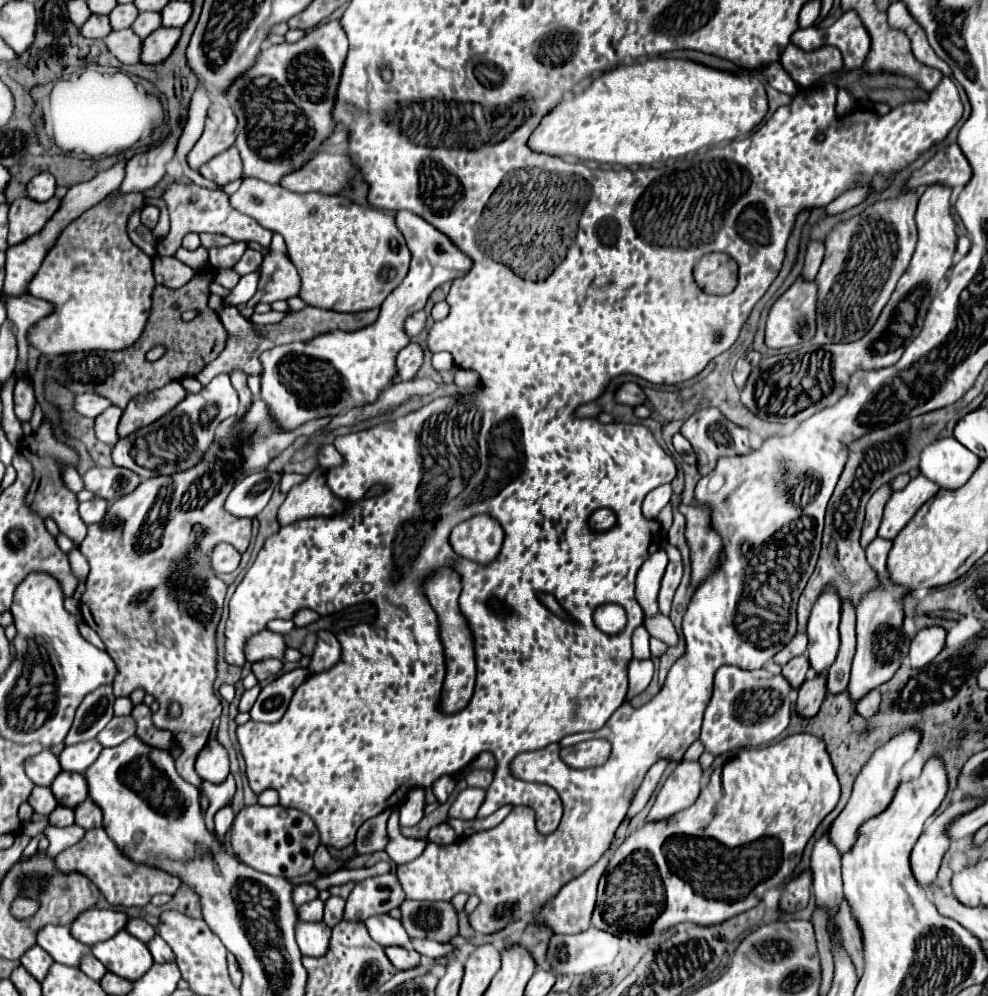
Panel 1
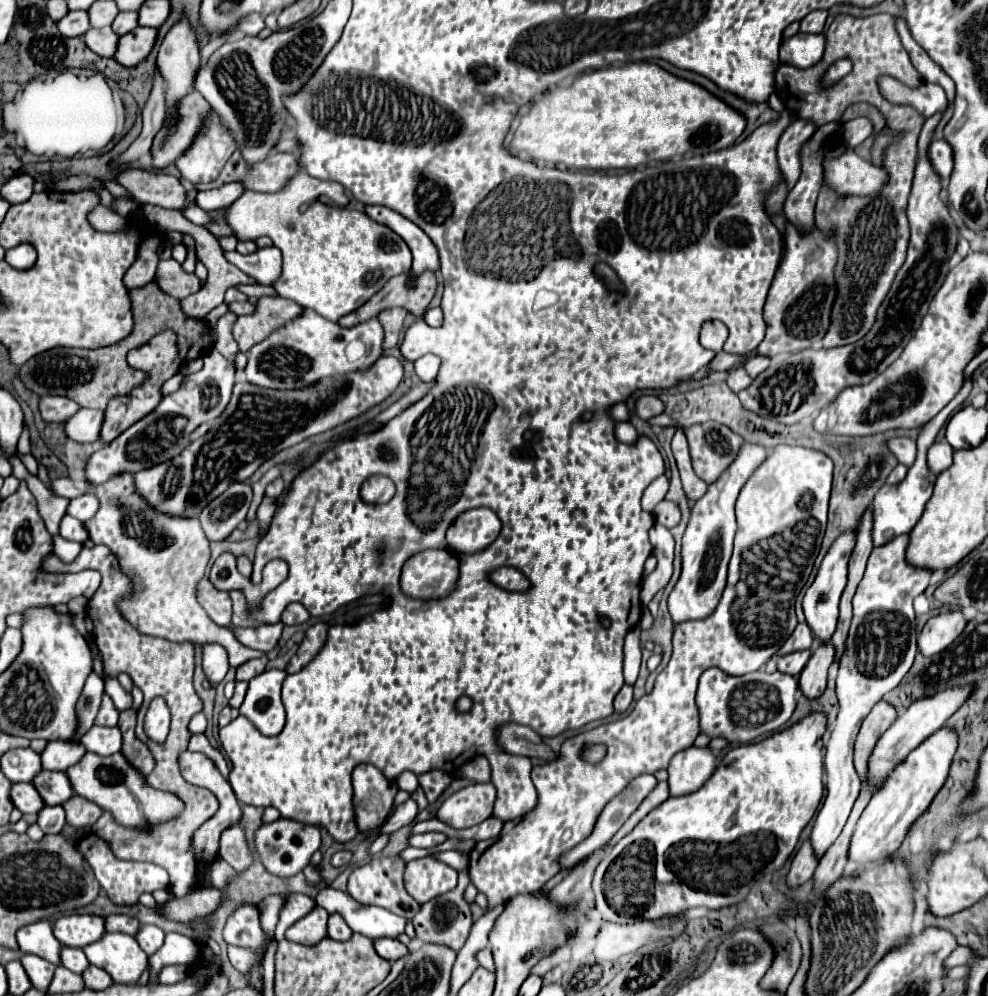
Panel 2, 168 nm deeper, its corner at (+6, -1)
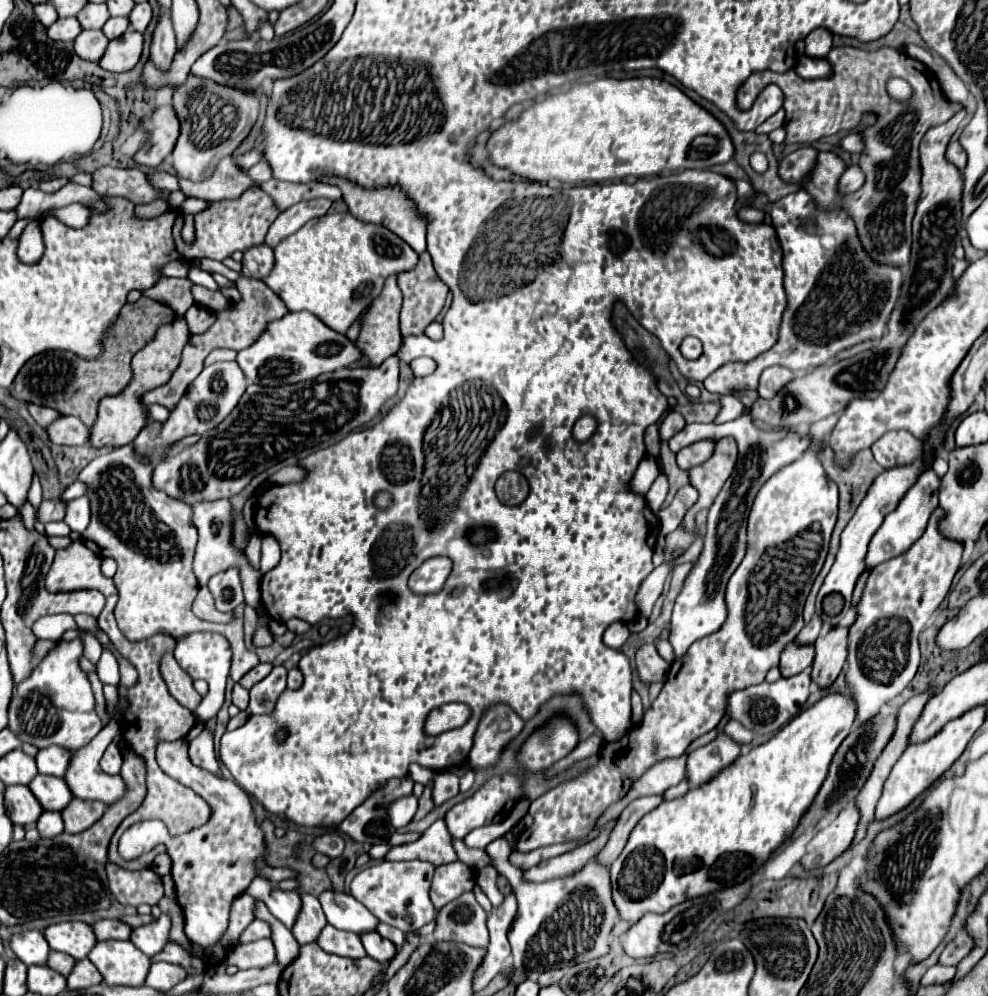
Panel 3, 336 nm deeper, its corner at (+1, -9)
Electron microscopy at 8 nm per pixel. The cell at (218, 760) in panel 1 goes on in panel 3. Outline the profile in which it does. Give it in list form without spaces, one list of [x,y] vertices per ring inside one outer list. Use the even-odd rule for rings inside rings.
[[[160,740],[156,746],[156,758],[160,768],[184,786],[190,786],[212,806],[212,818],[208,824],[168,838],[168,854],[172,858],[172,878],[176,884],[176,898],[184,910],[184,934],[192,944],[210,948],[218,944],[228,926],[228,912],[232,900],[240,896],[248,882],[256,876],[256,862],[264,860],[264,834],[256,826],[252,804],[248,794],[232,780],[224,780],[208,770],[194,766],[188,758],[188,742]],[[198,836],[198,840],[194,840]]]

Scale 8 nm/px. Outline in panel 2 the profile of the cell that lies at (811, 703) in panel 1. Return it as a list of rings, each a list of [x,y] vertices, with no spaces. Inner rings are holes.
[[[825,642],[823,646],[813,646],[811,658],[805,670],[799,674],[799,688],[807,698],[819,698],[827,686],[827,670],[835,660],[835,646]]]

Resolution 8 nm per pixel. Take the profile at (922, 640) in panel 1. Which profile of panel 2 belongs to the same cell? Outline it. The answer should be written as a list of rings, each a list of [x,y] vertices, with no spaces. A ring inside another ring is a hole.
[[[961,610],[945,612],[929,618],[919,634],[919,652],[923,656],[933,656],[943,652],[967,626],[967,618]]]

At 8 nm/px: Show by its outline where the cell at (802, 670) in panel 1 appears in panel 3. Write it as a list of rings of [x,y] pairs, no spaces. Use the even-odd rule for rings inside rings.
[[[792,642],[792,646],[786,646],[784,654],[780,656],[780,672],[784,678],[796,676],[808,666],[812,666],[812,660],[814,660],[814,646],[796,646]]]

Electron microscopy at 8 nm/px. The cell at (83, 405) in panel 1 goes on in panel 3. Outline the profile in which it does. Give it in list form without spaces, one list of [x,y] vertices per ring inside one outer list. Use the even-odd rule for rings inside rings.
[[[30,404],[28,410],[30,410],[32,418],[34,418],[42,428],[48,428],[54,420],[58,420],[58,418],[62,416],[58,410],[52,410],[52,408],[48,408],[48,406],[36,406],[36,404]]]

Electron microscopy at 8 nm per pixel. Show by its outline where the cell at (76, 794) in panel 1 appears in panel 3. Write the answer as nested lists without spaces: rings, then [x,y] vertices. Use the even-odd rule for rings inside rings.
[[[38,774],[30,782],[30,790],[38,798],[38,802],[42,804],[44,810],[58,810],[60,812],[72,800],[72,792],[70,792],[68,784],[64,782],[64,778],[56,778],[56,776]]]

